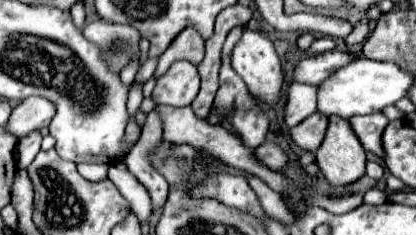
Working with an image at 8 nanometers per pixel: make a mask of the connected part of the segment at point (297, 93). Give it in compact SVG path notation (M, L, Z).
M290 84L284 104L284 124L288 128L294 128L314 112L316 112L316 86Z

